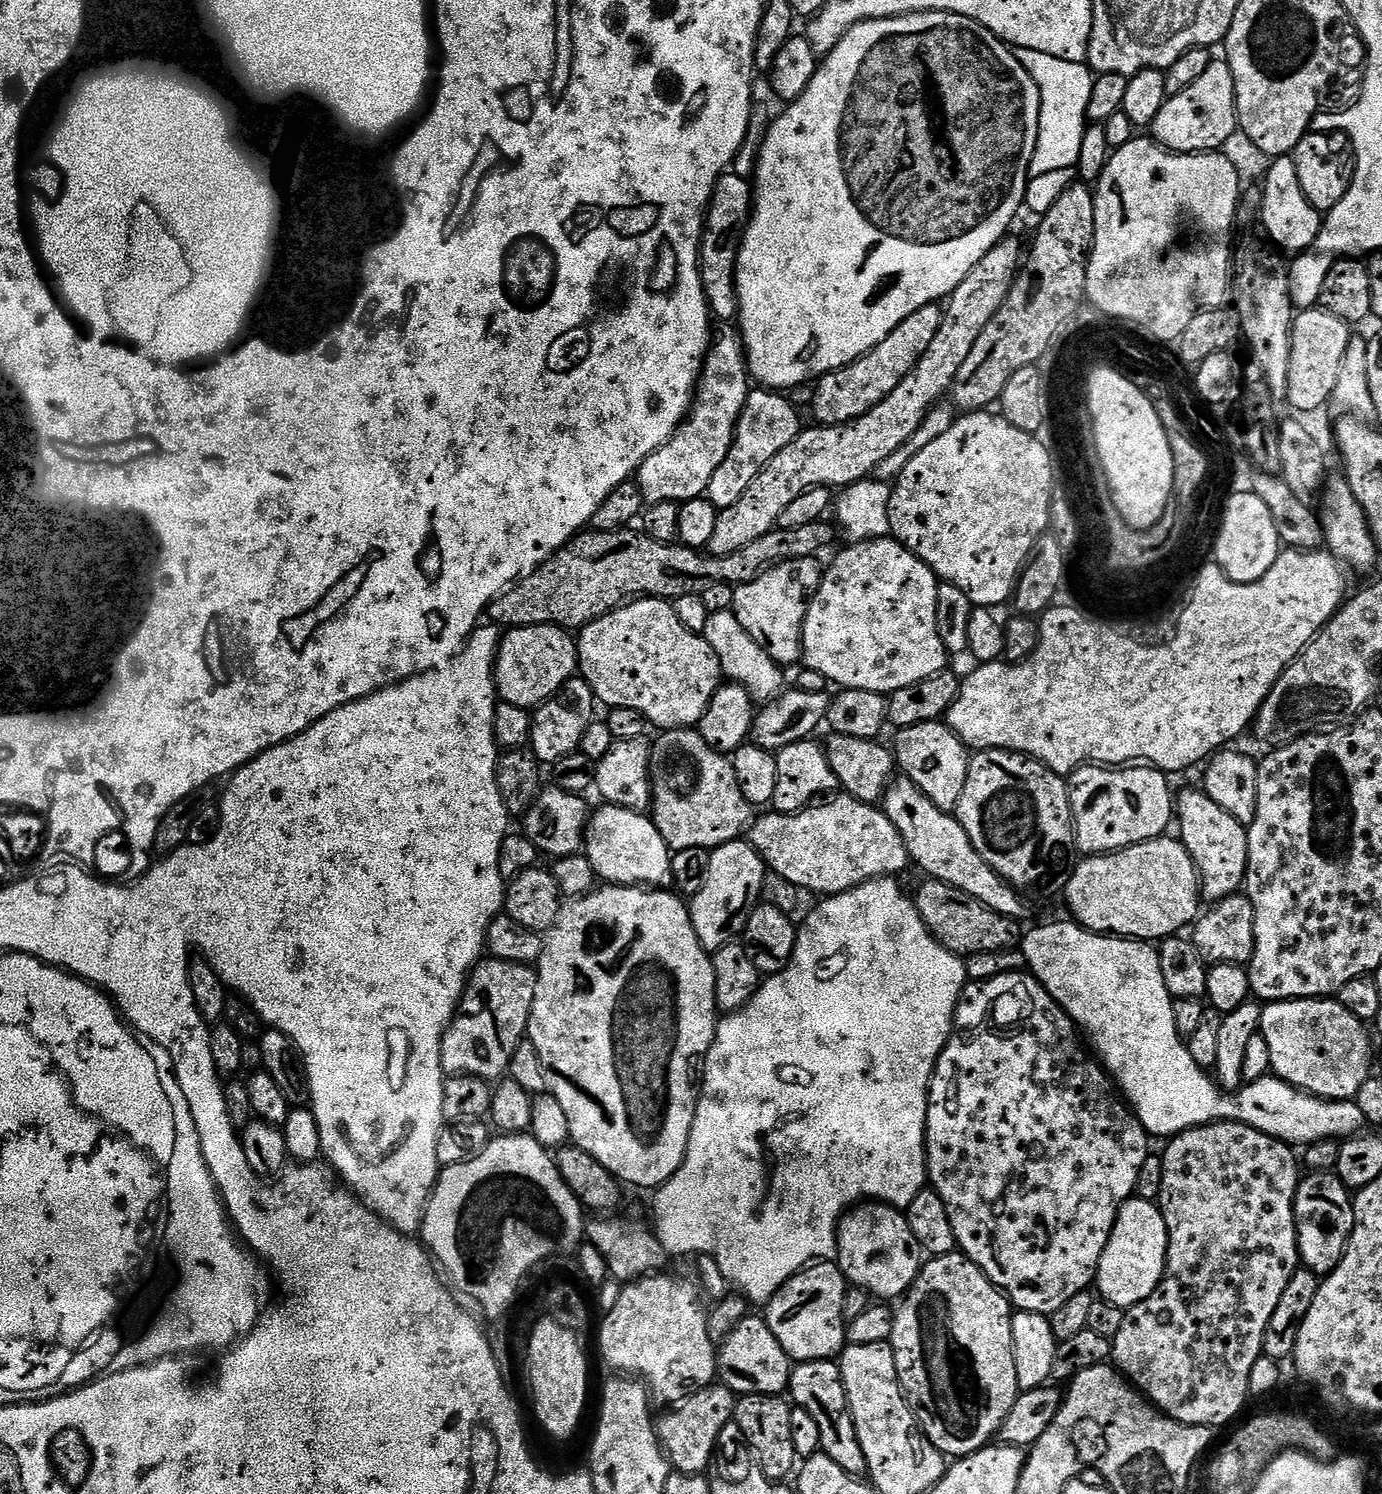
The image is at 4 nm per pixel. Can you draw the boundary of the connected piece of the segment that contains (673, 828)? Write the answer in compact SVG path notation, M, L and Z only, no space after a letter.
M695 727L669 728L661 731L659 735L660 737L654 740L652 744L652 807L650 809L650 815L658 826L658 834L662 834L662 838L668 843L669 849L672 852L690 850L691 848L707 848L711 850L731 840L741 839L752 826L754 805L742 794L742 786L738 786L738 778L734 774L734 766L732 765L731 759L725 753L711 748L706 742L706 738L702 738L702 734Z

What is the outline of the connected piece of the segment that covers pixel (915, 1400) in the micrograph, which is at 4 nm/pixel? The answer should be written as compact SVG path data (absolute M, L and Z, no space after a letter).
M957 1250L945 1256L931 1257L921 1267L920 1272L916 1275L916 1281L913 1282L903 1299L899 1301L898 1307L894 1312L894 1330L890 1343L900 1379L900 1389L903 1390L904 1396L908 1400L908 1405L912 1415L916 1417L920 1431L939 1452L944 1453L945 1457L959 1458L969 1456L971 1452L977 1452L999 1433L1006 1414L1010 1414L1010 1406L1014 1406L1016 1397L1021 1393L1018 1386L1018 1370L1014 1366L1014 1350L1012 1349L1012 1317L1014 1315L1012 1301L988 1279L988 1275L973 1260L969 1260L963 1252Z

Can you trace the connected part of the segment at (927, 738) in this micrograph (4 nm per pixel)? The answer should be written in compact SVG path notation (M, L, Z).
M931 720L930 722L922 722L921 724L915 724L909 728L901 728L895 733L896 744L894 743L894 755L899 771L903 775L910 778L910 782L914 782L914 786L918 786L918 790L922 790L922 794L926 794L926 798L930 798L930 802L934 802L934 806L938 806L943 812L955 813L958 802L962 798L962 790L966 787L966 774L968 773L968 761L970 759L970 749L960 741L958 734L954 734L954 730L948 728L947 723L940 720Z

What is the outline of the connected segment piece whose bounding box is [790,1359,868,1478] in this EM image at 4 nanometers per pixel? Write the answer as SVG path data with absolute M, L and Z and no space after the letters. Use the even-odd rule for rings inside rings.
M835 1359L806 1360L797 1363L792 1369L790 1400L795 1407L804 1408L806 1414L814 1418L818 1431L822 1433L820 1451L834 1458L834 1462L838 1462L838 1466L842 1466L846 1474L857 1478L867 1477L866 1454L862 1454L862 1446L854 1430L854 1418L850 1414L839 1363Z

